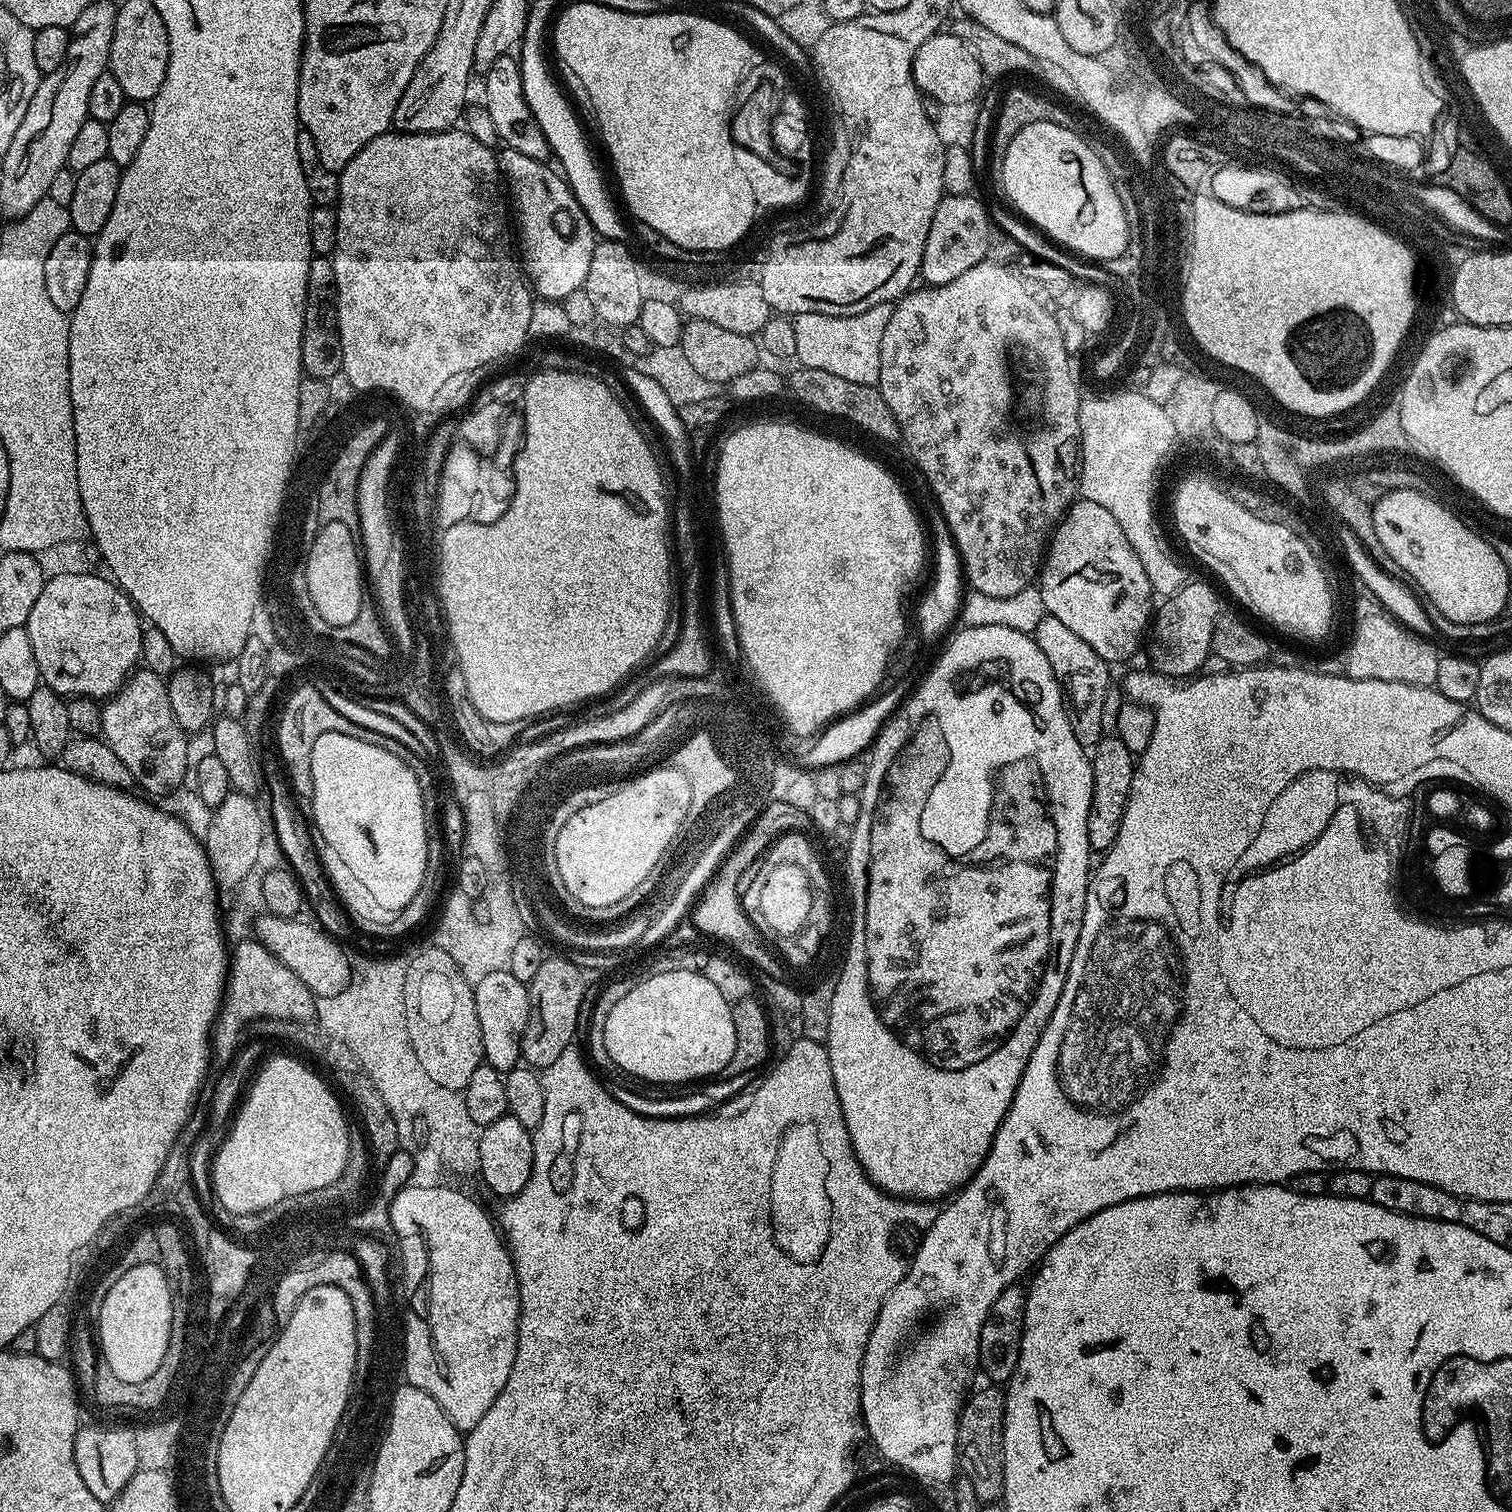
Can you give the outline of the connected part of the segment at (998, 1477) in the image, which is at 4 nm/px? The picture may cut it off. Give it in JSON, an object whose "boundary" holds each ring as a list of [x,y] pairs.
{"boundary":[[[988,1384],[967,1397],[959,1416],[957,1463],[961,1473],[970,1478],[980,1502],[997,1503],[1004,1493],[1004,1416],[1005,1391]]]}

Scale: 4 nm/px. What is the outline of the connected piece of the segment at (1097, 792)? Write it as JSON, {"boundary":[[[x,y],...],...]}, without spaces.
{"boundary":[[[1115,734],[1101,736],[1099,742],[1094,745],[1090,759],[1092,762],[1092,801],[1088,811],[1086,834],[1089,849],[1093,853],[1103,854],[1114,846],[1118,838],[1126,802],[1130,798],[1130,786],[1136,773],[1136,760],[1134,753],[1126,750],[1126,742],[1119,740]]]}

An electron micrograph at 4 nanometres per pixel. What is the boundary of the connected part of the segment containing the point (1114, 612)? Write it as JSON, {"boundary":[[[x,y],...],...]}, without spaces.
{"boundary":[[[1083,498],[1070,505],[1056,525],[1046,545],[1046,555],[1038,573],[1038,587],[1045,613],[1058,618],[1058,622],[1063,622],[1069,630],[1074,630],[1074,634],[1078,634],[1078,638],[1082,638],[1086,646],[1094,649],[1112,666],[1135,654],[1136,647],[1140,644],[1140,635],[1145,635],[1154,612],[1154,593],[1150,578],[1146,578],[1146,570],[1142,570],[1138,554],[1134,554],[1130,542],[1126,542],[1122,526],[1118,526],[1114,514],[1110,514],[1106,506],[1098,506],[1098,502]]]}

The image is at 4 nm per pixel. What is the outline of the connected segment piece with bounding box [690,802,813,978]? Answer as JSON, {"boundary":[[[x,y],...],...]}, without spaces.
{"boundary":[[[774,802],[765,806],[756,820],[749,825],[742,840],[736,842],[725,854],[724,861],[710,877],[708,885],[701,890],[690,913],[690,921],[700,936],[702,934],[712,940],[721,940],[722,943],[729,944],[741,956],[739,957],[741,961],[749,960],[754,967],[761,968],[768,978],[781,975],[780,964],[772,957],[771,950],[764,945],[764,940],[756,929],[757,921],[744,909],[740,883],[743,882],[744,875],[755,866],[756,859],[762,854],[764,856],[780,836],[788,832],[807,833],[812,827],[809,810],[799,809],[787,802]]]}

